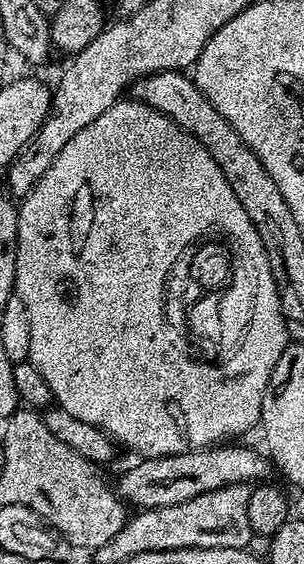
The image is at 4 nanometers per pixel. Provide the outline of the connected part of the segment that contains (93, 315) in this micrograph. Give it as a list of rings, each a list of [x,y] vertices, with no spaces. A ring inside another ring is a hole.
[[[117,103],[108,107],[106,113],[100,115],[98,121],[92,122],[88,129],[85,129],[81,135],[74,138],[73,142],[66,147],[66,152],[56,155],[56,159],[52,163],[50,172],[43,177],[41,181],[34,184],[33,193],[26,194],[22,208],[18,210],[18,276],[16,278],[16,293],[17,296],[23,298],[28,307],[28,319],[32,322],[32,347],[28,360],[34,364],[36,371],[40,371],[40,375],[44,375],[44,383],[48,383],[50,388],[50,396],[56,402],[57,408],[68,411],[68,415],[72,415],[76,419],[80,419],[80,423],[90,423],[92,427],[102,429],[109,437],[113,437],[119,446],[127,445],[134,453],[139,453],[139,458],[145,459],[148,457],[167,457],[168,455],[176,455],[177,453],[189,453],[191,449],[205,449],[229,442],[231,439],[238,439],[241,433],[246,433],[250,428],[257,426],[262,420],[262,400],[266,394],[266,388],[270,382],[272,371],[276,367],[276,363],[280,363],[280,355],[286,350],[288,341],[284,336],[284,326],[282,324],[282,309],[269,309],[267,305],[263,309],[256,307],[256,295],[237,295],[230,299],[230,303],[214,303],[214,301],[202,293],[202,289],[198,287],[198,283],[180,283],[180,291],[176,291],[176,297],[168,297],[168,301],[174,299],[174,303],[166,305],[170,309],[162,309],[162,301],[166,301],[166,269],[172,268],[173,261],[180,261],[178,273],[176,273],[176,283],[178,285],[178,277],[180,281],[194,281],[194,261],[198,257],[198,245],[204,243],[204,239],[217,231],[216,223],[210,222],[210,203],[214,203],[216,199],[210,199],[212,193],[216,191],[206,191],[206,187],[198,187],[198,175],[190,175],[186,173],[186,169],[182,169],[182,165],[174,171],[174,175],[168,179],[168,183],[162,187],[162,191],[150,191],[150,195],[146,195],[146,179],[142,183],[134,183],[134,195],[124,195],[124,201],[112,201],[112,211],[104,211],[104,223],[96,223],[96,231],[70,231],[70,165],[78,165],[78,157],[126,157],[126,149],[154,149],[158,145],[158,157],[166,157],[166,149],[184,149],[182,157],[198,157],[198,165],[207,165],[210,162],[210,157],[204,152],[201,145],[197,143],[188,143],[188,134],[183,129],[178,128],[178,124],[173,119],[166,117],[151,106],[141,103],[131,103],[132,105],[124,105]]]

